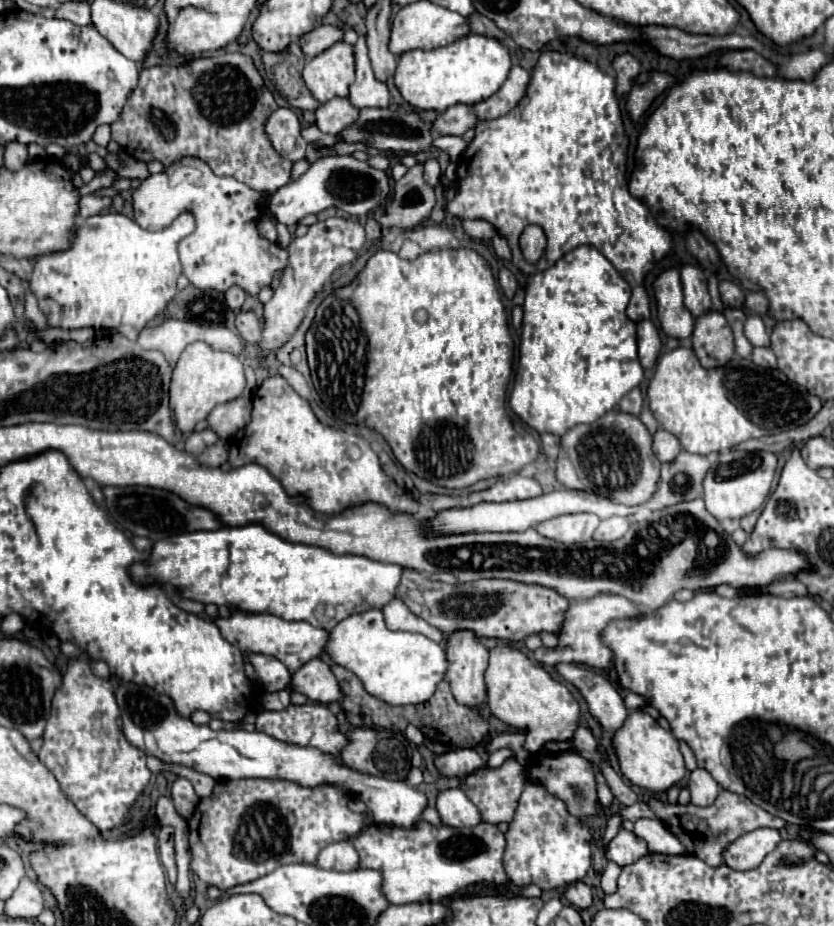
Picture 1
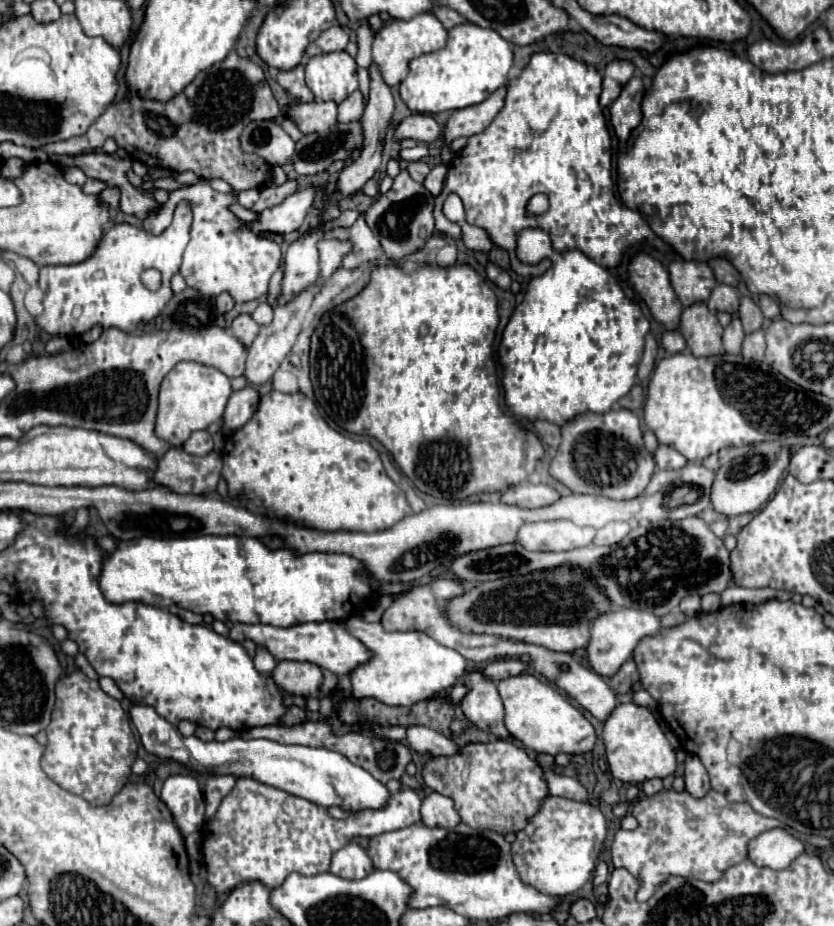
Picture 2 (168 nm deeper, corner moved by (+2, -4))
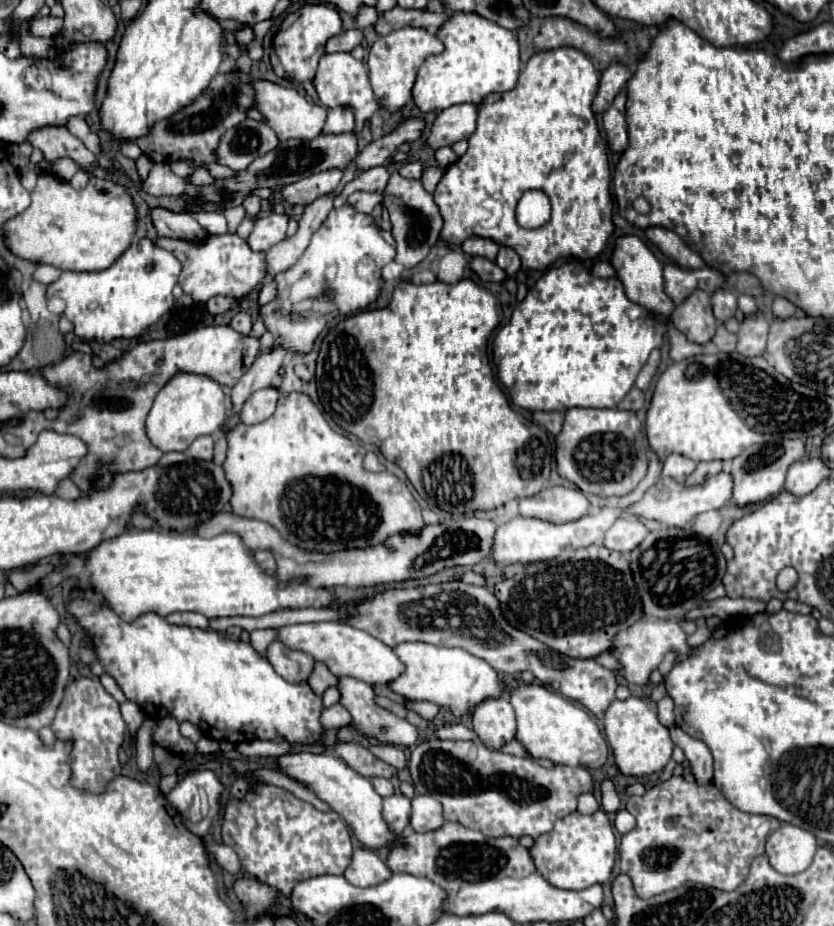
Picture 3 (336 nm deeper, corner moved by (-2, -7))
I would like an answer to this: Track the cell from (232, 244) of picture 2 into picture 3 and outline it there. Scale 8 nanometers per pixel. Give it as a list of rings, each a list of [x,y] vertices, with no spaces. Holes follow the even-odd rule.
[[[208,234],[208,238],[200,246],[192,246],[192,242],[184,240],[158,238],[156,246],[170,250],[182,262],[178,284],[182,286],[184,294],[188,294],[196,302],[206,302],[212,296],[242,298],[248,296],[264,280],[264,252],[250,250],[246,240],[242,240],[238,234]]]

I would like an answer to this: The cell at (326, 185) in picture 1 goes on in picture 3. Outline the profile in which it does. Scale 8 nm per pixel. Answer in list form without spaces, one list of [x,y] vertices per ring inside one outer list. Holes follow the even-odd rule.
[[[268,214],[266,218],[256,220],[252,234],[248,236],[248,246],[254,252],[266,252],[270,250],[276,242],[286,238],[286,226],[288,226],[288,216],[286,214]]]

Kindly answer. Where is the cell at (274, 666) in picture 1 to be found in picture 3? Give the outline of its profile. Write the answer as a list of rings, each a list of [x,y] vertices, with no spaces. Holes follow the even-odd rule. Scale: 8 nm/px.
[[[266,628],[266,630],[252,630],[250,632],[250,644],[260,652],[264,654],[266,648],[268,648],[268,642],[272,642],[276,638],[278,630],[276,628]]]

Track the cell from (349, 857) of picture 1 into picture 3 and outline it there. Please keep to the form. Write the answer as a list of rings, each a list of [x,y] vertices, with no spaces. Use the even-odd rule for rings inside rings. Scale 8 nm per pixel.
[[[362,848],[362,850],[354,850],[352,862],[348,866],[348,870],[344,872],[344,878],[348,882],[352,882],[354,886],[376,886],[384,880],[388,880],[392,876],[392,870],[376,856],[374,850]]]

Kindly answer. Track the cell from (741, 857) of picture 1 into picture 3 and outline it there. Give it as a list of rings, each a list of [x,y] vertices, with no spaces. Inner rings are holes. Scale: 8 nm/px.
[[[782,824],[766,842],[770,864],[782,874],[798,874],[806,870],[812,864],[816,848],[816,836],[794,824]]]

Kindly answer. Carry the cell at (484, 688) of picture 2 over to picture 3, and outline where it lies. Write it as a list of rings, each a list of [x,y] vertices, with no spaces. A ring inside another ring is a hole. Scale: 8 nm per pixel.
[[[490,698],[474,710],[474,734],[490,750],[500,750],[516,736],[514,708],[506,698]]]

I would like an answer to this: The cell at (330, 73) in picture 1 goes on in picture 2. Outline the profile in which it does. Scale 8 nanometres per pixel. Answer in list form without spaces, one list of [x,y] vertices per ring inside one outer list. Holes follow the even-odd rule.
[[[346,51],[310,57],[306,63],[306,85],[316,101],[342,103],[354,89],[358,89],[356,61]]]

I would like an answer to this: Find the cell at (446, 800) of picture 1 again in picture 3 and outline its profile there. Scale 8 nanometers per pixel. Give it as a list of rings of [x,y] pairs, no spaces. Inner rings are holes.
[[[414,796],[412,798],[412,812],[410,812],[410,826],[414,832],[430,832],[444,824],[442,806],[432,796]]]

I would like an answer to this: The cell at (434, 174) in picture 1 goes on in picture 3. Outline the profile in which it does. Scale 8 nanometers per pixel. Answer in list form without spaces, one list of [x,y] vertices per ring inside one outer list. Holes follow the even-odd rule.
[[[404,162],[402,168],[398,170],[398,174],[404,176],[404,178],[420,178],[422,176],[422,168],[424,166],[420,162]]]

